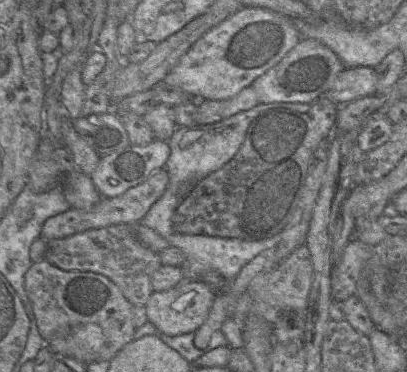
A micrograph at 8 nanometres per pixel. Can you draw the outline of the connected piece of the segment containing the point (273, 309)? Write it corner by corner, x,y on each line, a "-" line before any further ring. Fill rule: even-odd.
305,243
290,253
276,268
270,271
262,271
256,275
245,292
238,295
230,292
217,293
204,323
195,331
193,341
195,347
205,348
212,333
220,330
223,322
230,318
243,320
245,316
254,314
264,318
271,325
275,325
285,314
297,314
304,317
305,321
312,272
311,255

